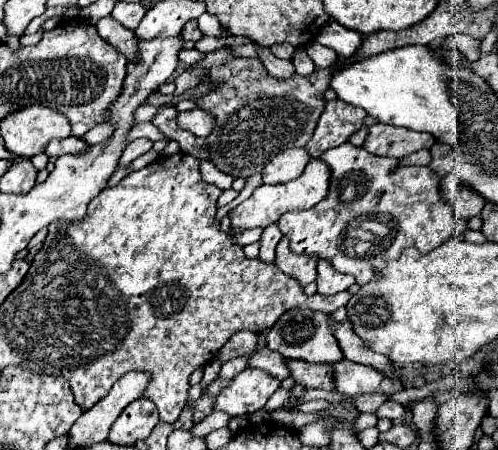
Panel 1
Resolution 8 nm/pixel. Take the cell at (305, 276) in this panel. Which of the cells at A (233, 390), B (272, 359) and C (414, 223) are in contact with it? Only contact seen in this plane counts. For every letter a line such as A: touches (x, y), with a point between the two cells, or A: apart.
A: apart
B: apart
C: touches (297, 252)

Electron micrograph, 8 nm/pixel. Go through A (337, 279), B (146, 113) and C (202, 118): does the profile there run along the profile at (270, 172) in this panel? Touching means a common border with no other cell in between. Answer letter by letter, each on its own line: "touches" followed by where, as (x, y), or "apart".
A: apart
B: apart
C: apart

